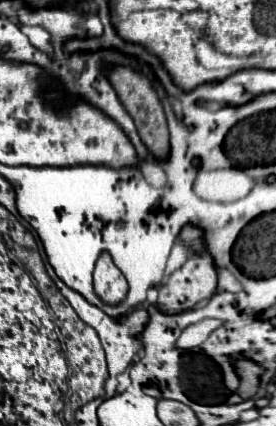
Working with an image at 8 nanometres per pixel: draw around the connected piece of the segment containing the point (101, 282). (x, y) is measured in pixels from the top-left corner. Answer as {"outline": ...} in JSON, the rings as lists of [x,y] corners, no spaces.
{"outline":[[[103,253],[95,265],[93,287],[97,297],[107,305],[119,305],[127,295],[127,281],[123,273],[115,267],[109,253]]]}

